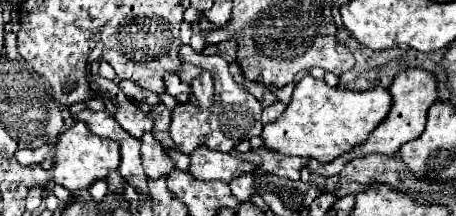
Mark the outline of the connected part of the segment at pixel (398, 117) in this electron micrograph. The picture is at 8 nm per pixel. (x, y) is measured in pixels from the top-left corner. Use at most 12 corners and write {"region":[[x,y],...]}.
{"region":[[420,68],[396,74],[390,114],[360,148],[332,164],[306,168],[336,176],[352,158],[392,156],[424,132],[438,100],[436,76]]}

